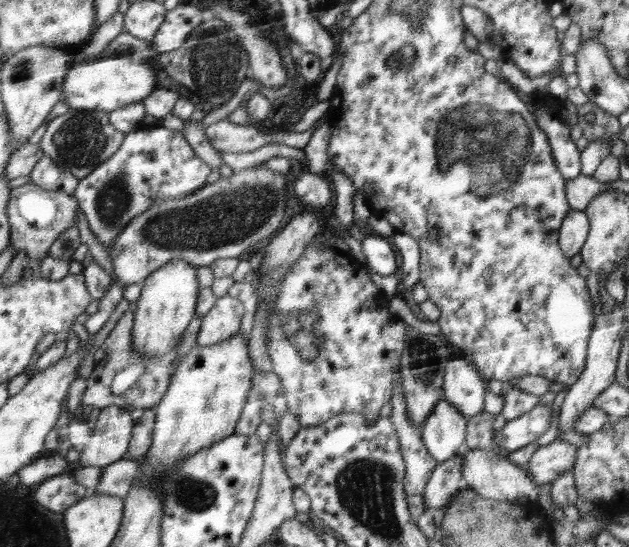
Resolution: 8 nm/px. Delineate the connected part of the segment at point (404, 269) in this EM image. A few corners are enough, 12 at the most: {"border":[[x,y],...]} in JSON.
{"border":[[406,233],[393,241],[401,253],[401,283],[406,293],[420,281],[420,247]]}

